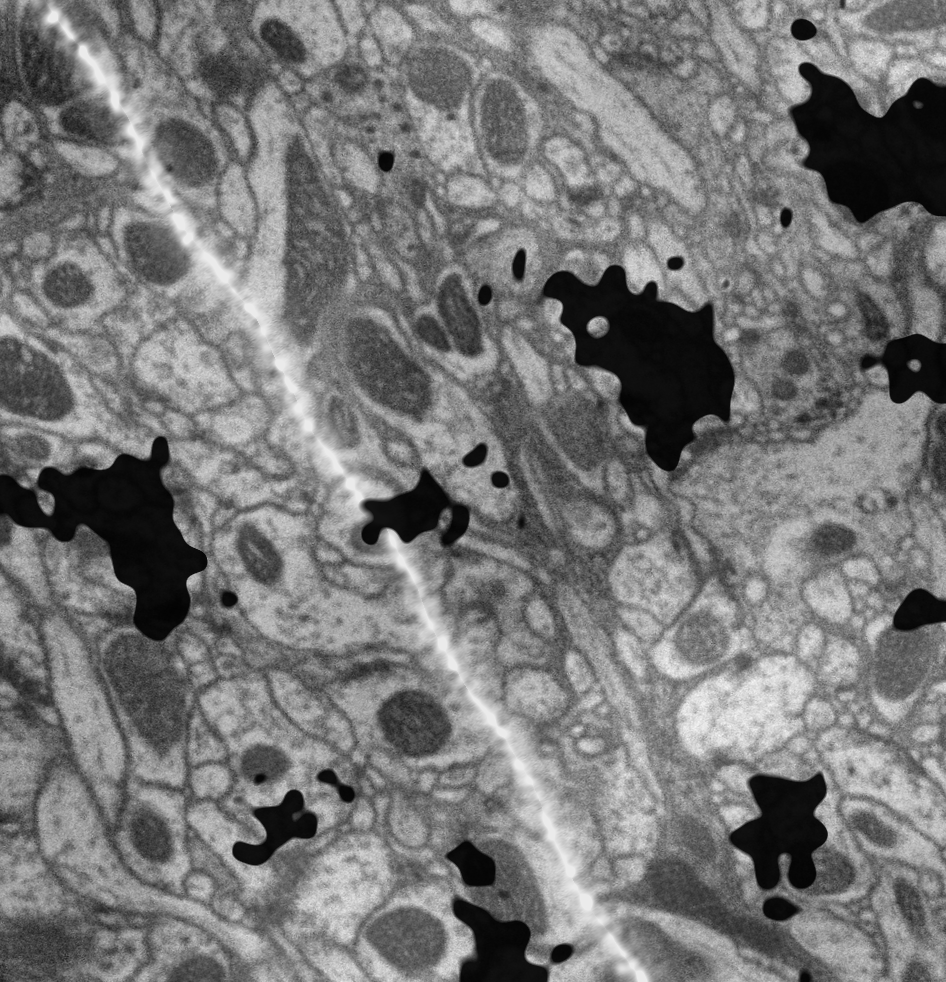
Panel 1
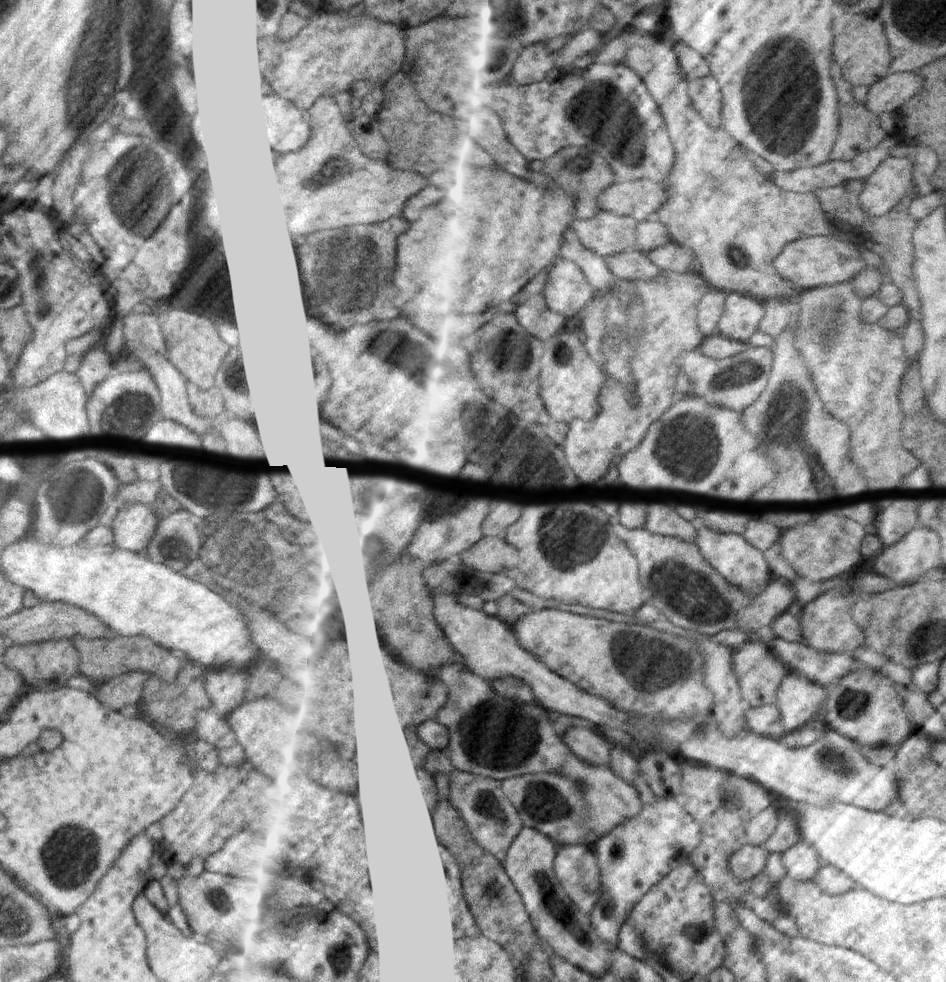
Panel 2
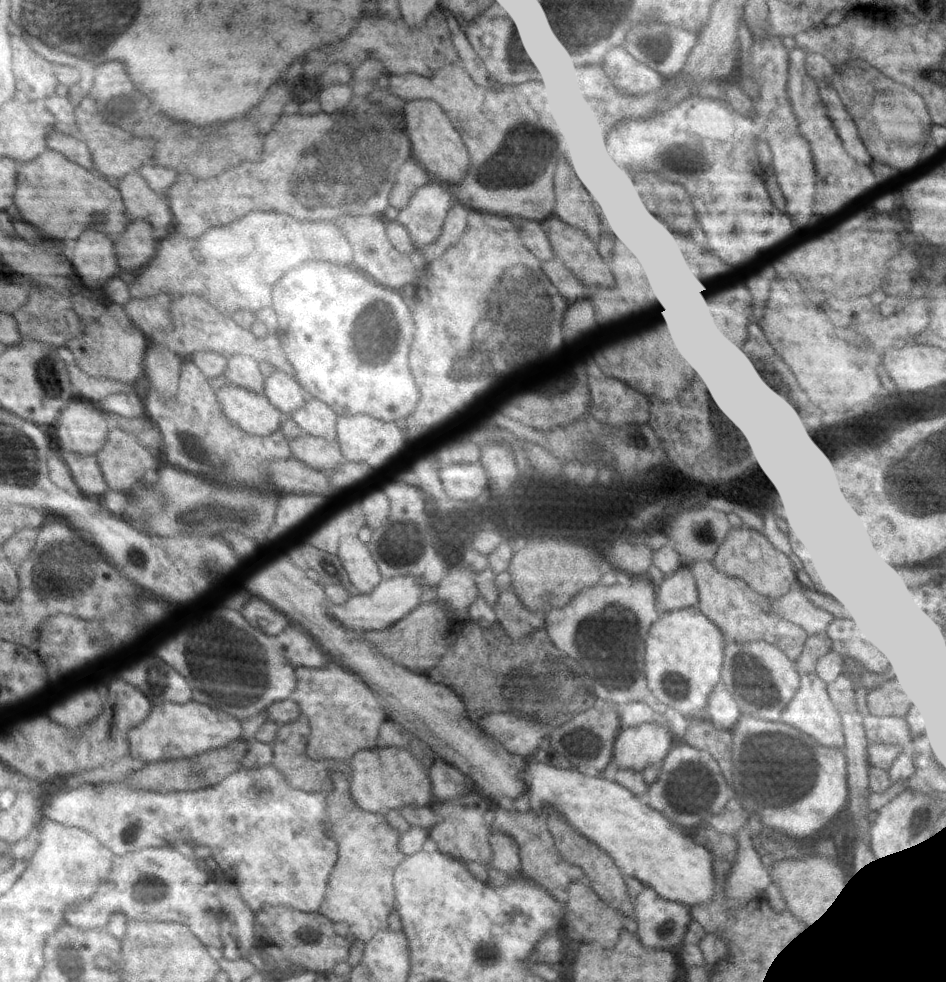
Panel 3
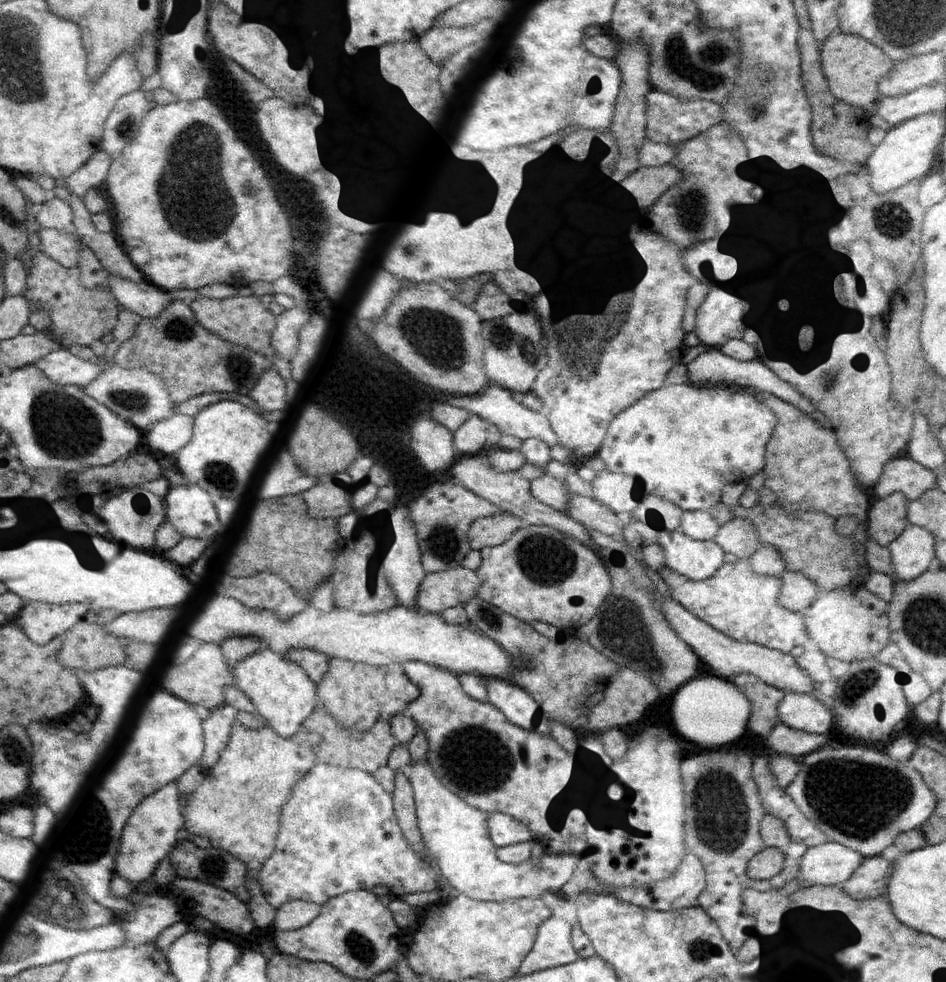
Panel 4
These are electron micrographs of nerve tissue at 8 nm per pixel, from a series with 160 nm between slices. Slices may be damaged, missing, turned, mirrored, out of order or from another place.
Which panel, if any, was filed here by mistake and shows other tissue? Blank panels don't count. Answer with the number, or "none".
1

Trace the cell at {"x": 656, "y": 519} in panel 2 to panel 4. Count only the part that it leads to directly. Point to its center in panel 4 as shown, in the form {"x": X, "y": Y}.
{"x": 592, "y": 514}

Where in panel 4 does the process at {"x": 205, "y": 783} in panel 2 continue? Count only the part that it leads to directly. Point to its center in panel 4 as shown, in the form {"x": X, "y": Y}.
{"x": 238, "y": 812}

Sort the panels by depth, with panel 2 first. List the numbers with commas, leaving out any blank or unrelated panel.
2, 3, 4

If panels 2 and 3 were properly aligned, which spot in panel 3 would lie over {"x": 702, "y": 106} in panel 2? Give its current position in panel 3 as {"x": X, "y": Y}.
{"x": 629, "y": 77}

